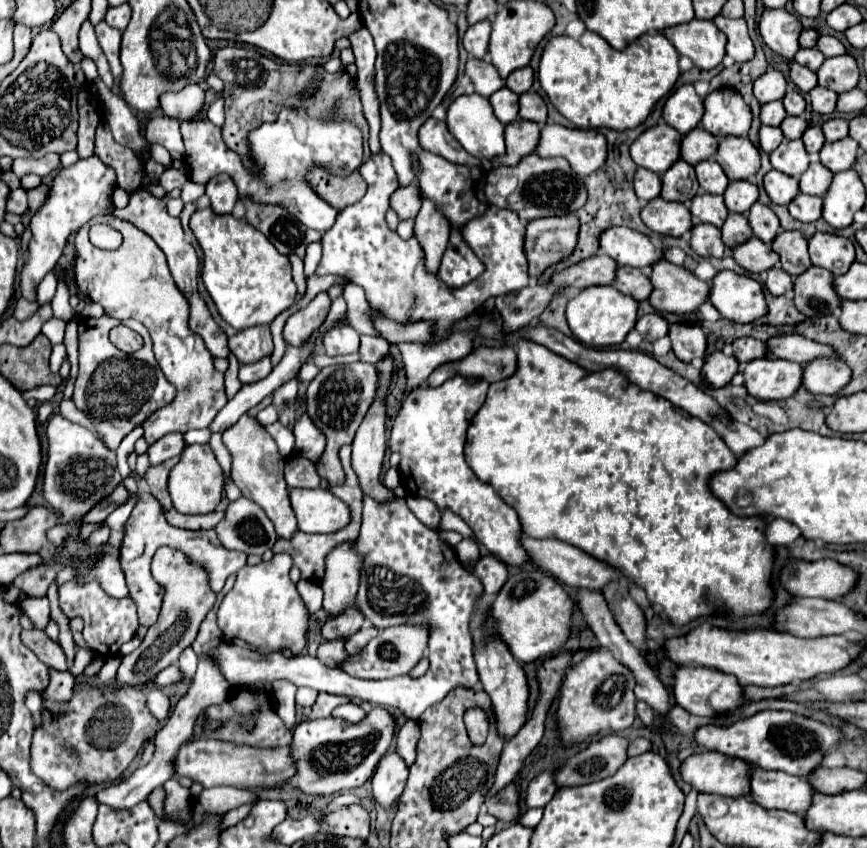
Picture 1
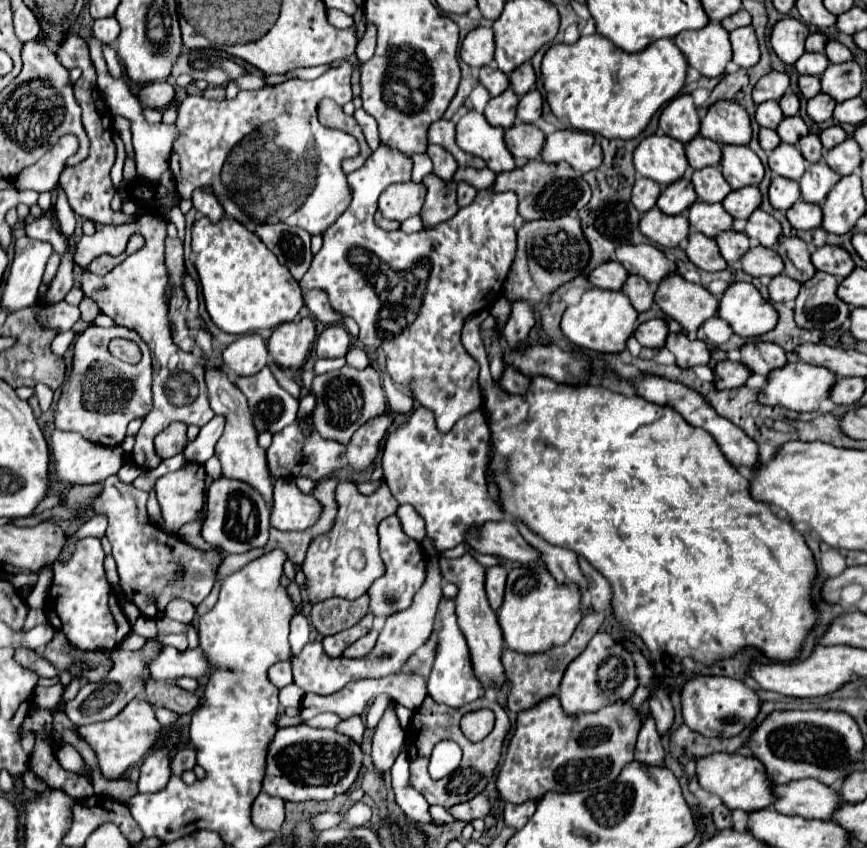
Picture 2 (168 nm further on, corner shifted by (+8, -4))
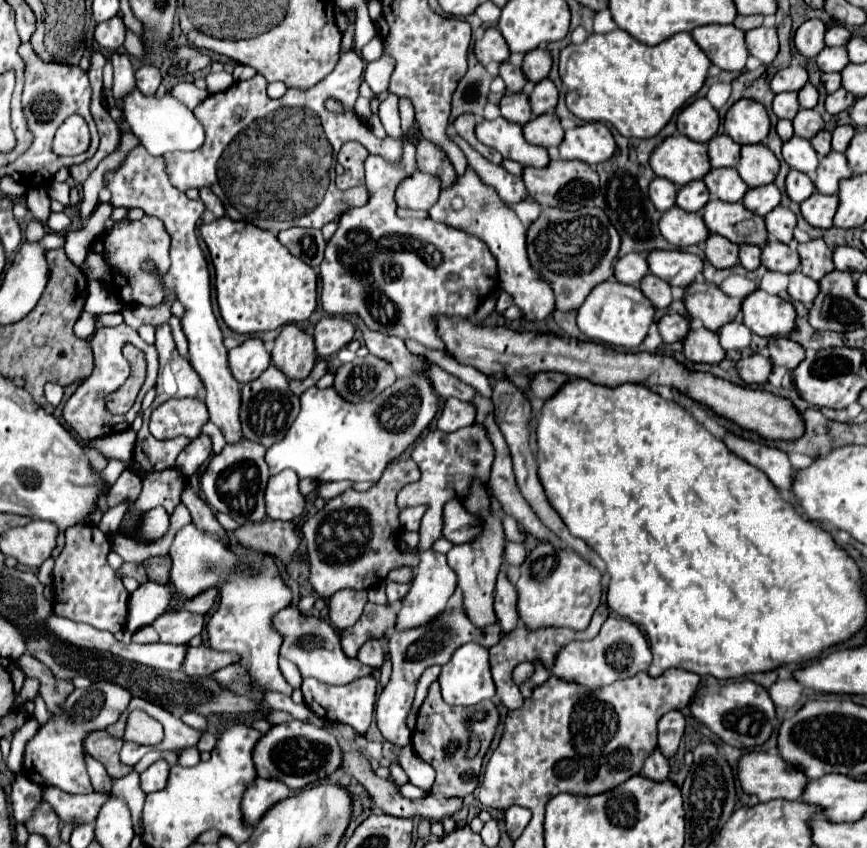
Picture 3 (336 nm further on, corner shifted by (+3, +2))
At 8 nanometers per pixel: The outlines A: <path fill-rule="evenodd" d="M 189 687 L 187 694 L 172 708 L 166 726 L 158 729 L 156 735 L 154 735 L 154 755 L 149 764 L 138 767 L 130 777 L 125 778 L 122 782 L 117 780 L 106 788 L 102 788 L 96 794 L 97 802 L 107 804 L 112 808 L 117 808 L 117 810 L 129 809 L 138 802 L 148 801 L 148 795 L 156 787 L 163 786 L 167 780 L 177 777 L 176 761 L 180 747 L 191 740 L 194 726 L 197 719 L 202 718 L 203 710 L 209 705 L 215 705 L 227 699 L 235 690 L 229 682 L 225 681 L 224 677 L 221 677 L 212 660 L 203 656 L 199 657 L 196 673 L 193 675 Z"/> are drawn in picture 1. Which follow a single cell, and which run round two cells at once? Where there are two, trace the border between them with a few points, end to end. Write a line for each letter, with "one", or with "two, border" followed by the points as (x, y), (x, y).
A: one

